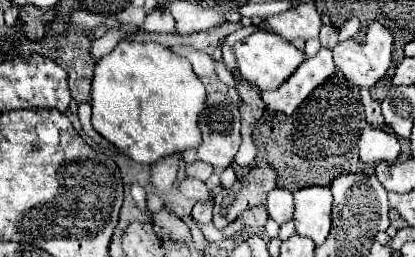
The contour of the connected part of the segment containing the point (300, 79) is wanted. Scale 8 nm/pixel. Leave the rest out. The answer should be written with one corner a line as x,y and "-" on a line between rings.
320,48
320,52
314,58
306,58
278,90
264,92
262,100
270,110
292,114
320,84
332,80
336,72
332,52

